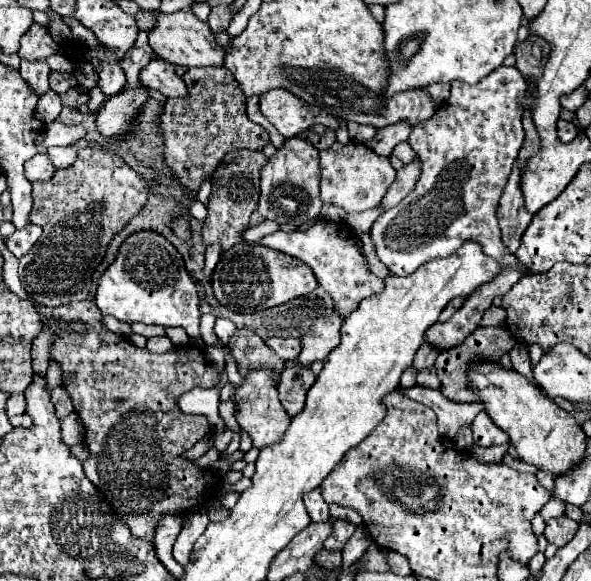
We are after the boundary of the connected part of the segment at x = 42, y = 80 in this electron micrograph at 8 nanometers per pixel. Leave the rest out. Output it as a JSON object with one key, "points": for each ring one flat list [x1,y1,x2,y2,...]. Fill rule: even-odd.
{"points":[[21,60,19,72,25,78,25,82,29,84,29,88,33,88,33,92,37,92,37,96,43,96,49,90,49,66,45,60,39,60,39,62]]}

